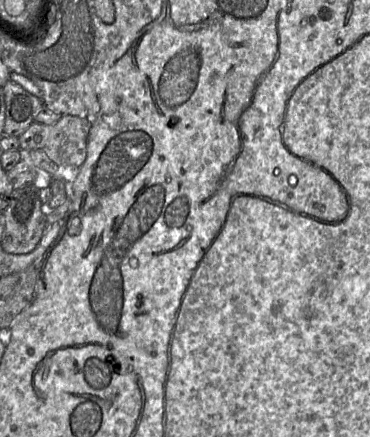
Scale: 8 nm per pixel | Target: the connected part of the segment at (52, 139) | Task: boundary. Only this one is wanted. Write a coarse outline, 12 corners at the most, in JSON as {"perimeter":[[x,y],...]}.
{"perimeter":[[62,115],[33,122],[19,150],[43,150],[58,166],[81,167],[90,128],[86,118]]}

